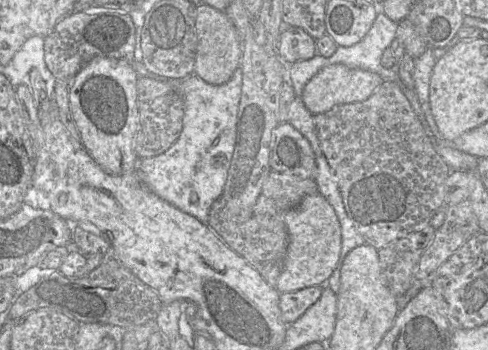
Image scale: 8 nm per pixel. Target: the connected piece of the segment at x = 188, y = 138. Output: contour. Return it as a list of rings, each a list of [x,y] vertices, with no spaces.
[[[140,60],[132,64],[139,77],[168,81],[179,91],[184,102],[183,125],[178,139],[165,152],[139,159],[137,175],[158,197],[207,223],[212,203],[222,195],[234,151],[242,70],[238,67],[227,83],[212,85],[195,74],[186,78],[166,78],[149,72]]]

